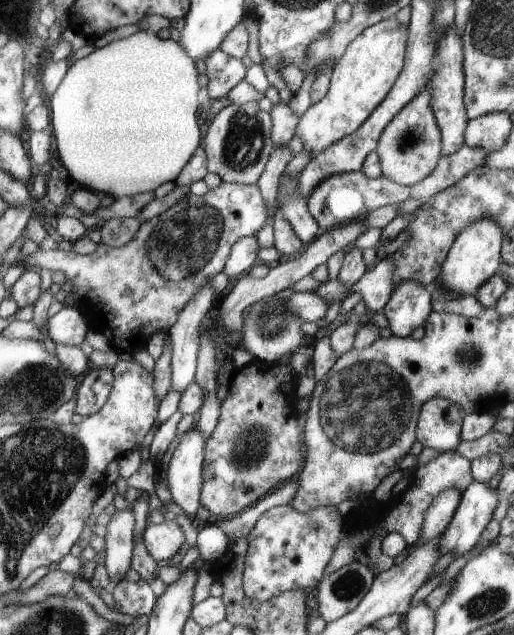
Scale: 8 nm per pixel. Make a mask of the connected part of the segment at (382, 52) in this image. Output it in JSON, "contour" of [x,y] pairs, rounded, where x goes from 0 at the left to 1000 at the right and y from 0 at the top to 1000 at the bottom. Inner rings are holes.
{"contour":[[[767,25],[722,38],[681,65],[667,87],[646,106],[640,135],[632,150],[580,187],[572,209],[582,214],[589,233],[605,244],[630,236],[642,225],[691,206],[714,183],[737,165],[780,112],[790,76],[790,43]]]}

